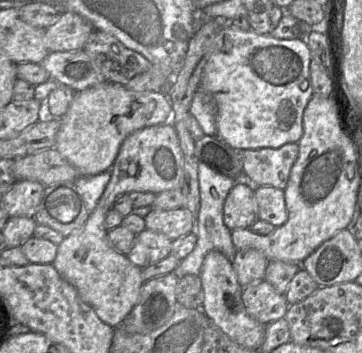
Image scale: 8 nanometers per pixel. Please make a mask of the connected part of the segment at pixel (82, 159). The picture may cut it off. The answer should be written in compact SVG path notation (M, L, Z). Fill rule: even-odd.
M103 81L83 91L75 92L74 98L61 118L60 129L56 136L54 148L68 160L80 176L93 176L111 169L123 140L139 129L170 123L172 105L163 91L135 92L122 84Z

